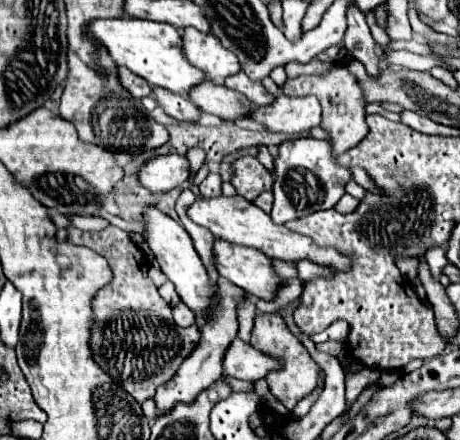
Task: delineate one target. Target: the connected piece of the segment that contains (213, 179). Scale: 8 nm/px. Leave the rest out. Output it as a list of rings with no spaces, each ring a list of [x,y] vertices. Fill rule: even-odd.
[[[210,172],[210,174],[206,176],[206,180],[204,180],[198,188],[200,188],[200,194],[202,194],[204,198],[214,198],[214,196],[220,196],[220,194],[222,194],[220,186],[222,186],[220,174],[218,174],[218,172]]]

